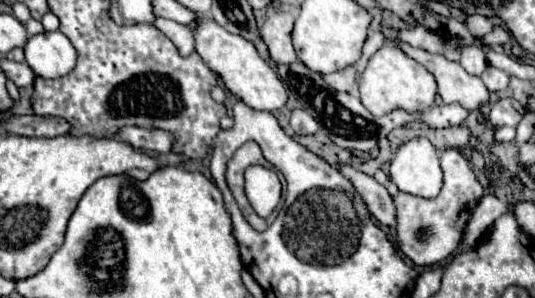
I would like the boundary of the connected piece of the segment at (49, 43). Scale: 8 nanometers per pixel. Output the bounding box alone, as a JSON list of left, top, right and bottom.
[25,31,77,79]

